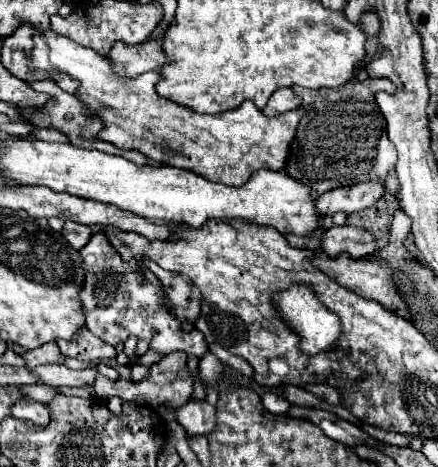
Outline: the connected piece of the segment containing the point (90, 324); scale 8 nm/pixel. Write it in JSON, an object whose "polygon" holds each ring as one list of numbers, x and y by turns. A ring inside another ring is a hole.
{"polygon":[[104,231,92,235,86,247,80,249,80,257,82,267,86,271,86,281,80,299,86,311,86,327,96,337,104,339,110,345,116,345,120,341,126,341,130,335,136,335,138,339,148,341,150,349,164,355,172,351,184,351,186,355,202,357,208,351,206,339,198,329,182,333,180,323,174,317,170,317,170,313,164,309,162,289,158,287,154,275,150,275,148,269,144,269,142,265,134,267,132,263,124,263,118,253,110,253,110,243,106,241]]}

